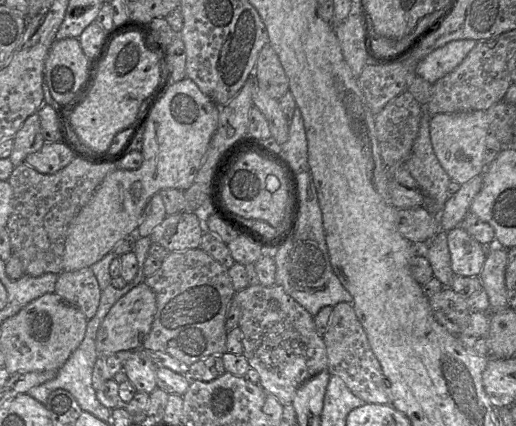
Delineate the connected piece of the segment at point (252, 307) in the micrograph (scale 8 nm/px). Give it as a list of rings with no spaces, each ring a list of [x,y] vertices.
[[[277,284],[249,285],[236,291],[235,295],[241,310],[238,326],[242,331],[243,355],[259,374],[263,390],[273,395],[284,407],[292,405],[297,389],[312,376],[328,369],[326,347],[322,335],[316,330],[314,317]]]

